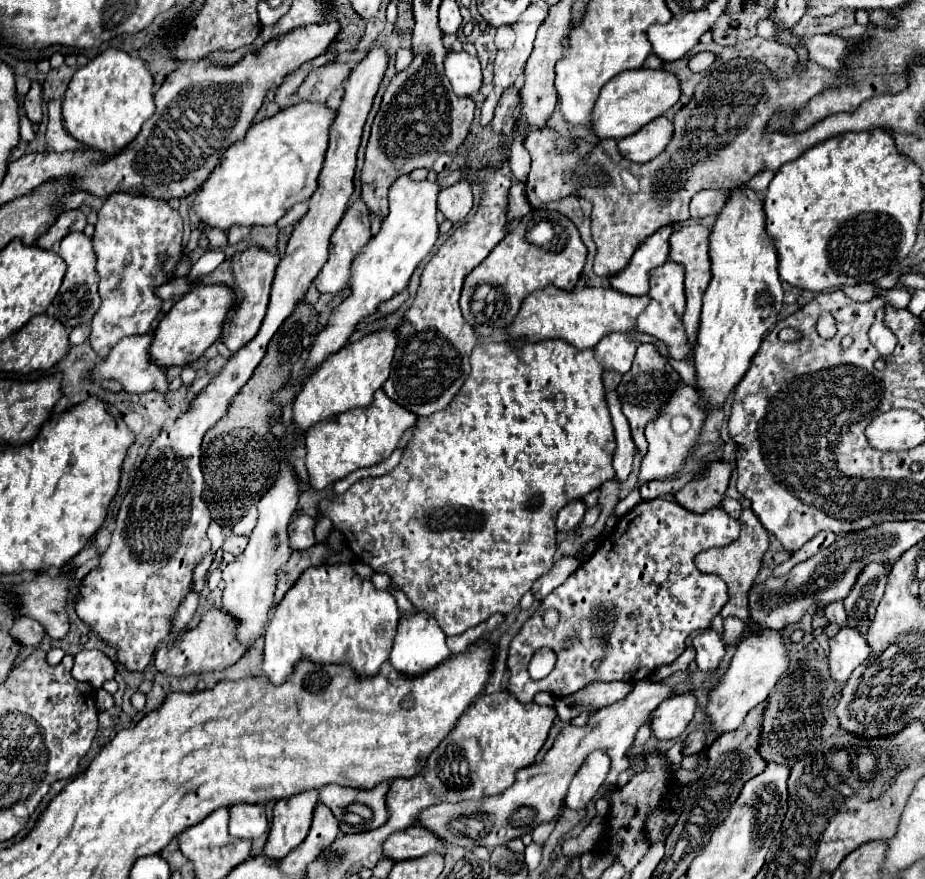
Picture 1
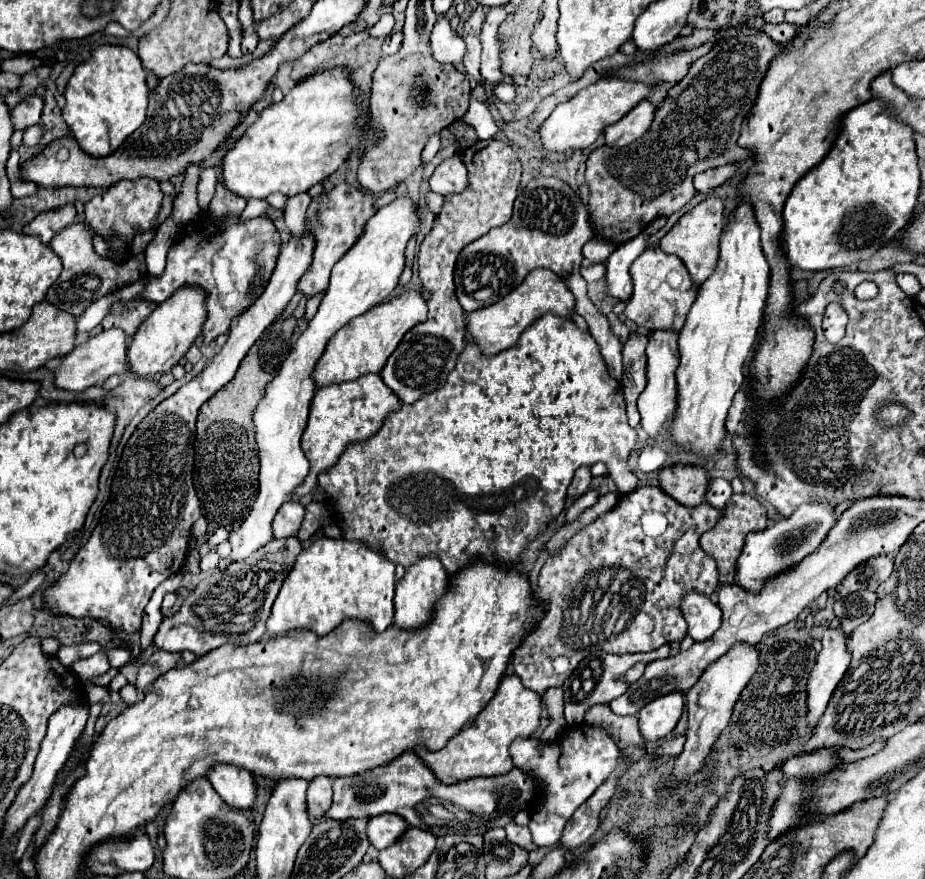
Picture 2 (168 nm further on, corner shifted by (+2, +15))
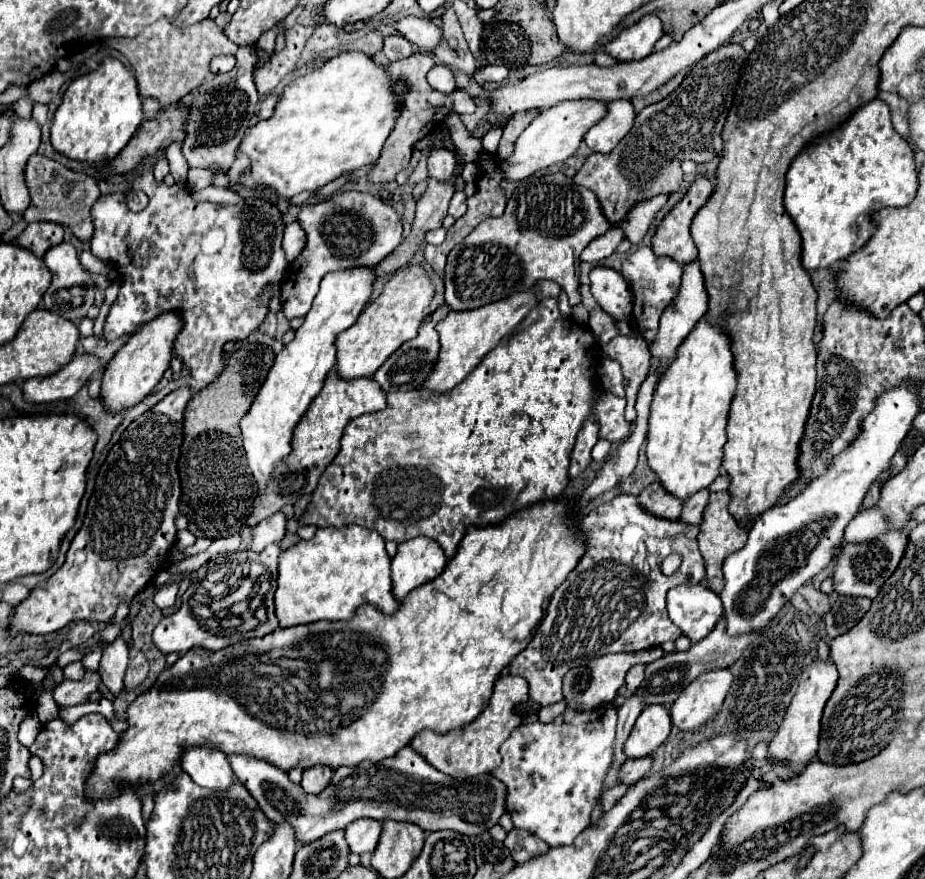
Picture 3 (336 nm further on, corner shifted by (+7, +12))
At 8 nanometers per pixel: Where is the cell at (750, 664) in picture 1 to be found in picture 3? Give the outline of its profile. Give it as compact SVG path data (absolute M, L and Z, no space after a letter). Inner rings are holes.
M725 669L705 671L701 679L689 683L671 707L673 725L681 731L695 731L707 725L723 707L725 695L733 683L733 673Z

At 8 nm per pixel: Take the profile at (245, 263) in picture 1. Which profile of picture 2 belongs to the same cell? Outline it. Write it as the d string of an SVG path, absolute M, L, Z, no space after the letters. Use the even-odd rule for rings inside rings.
M202 210L186 226L182 240L172 244L168 252L166 270L160 276L144 274L144 290L138 298L162 304L182 286L200 286L208 288L206 294L206 322L202 326L202 340L210 344L220 334L230 330L230 320L244 312L266 288L276 260L280 254L280 234L268 216L258 216L246 222L240 222L240 216L222 220L220 224L212 222L210 212ZM203 231L203 236L201 235ZM207 231L212 231L207 234ZM208 235L208 236L207 236Z

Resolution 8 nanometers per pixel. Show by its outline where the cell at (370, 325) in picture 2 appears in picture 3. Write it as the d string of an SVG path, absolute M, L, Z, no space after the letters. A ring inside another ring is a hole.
M419 265L397 273L383 289L383 293L359 315L357 323L337 335L337 363L335 371L341 379L373 377L385 359L397 351L405 341L417 337L417 331L425 319L425 309L433 299L435 287Z

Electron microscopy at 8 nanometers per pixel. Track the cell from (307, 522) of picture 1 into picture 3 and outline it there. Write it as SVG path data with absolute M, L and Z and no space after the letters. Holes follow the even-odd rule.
M281 511L275 513L275 515L271 515L269 519L257 523L255 529L253 529L251 549L253 551L263 551L267 545L279 543L285 537L285 533L287 533L285 525L287 525L287 517Z

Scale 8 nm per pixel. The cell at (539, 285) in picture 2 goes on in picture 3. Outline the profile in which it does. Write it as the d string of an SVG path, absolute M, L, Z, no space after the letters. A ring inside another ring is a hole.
M531 287L529 291L521 291L517 295L511 295L507 299L489 303L473 311L449 311L449 315L437 325L437 333L441 337L441 353L433 373L425 381L425 387L433 391L449 391L455 385L459 385L481 363L483 355L487 355L493 347L497 347L501 339L511 335L515 327L537 305L539 305L539 295L535 287Z

